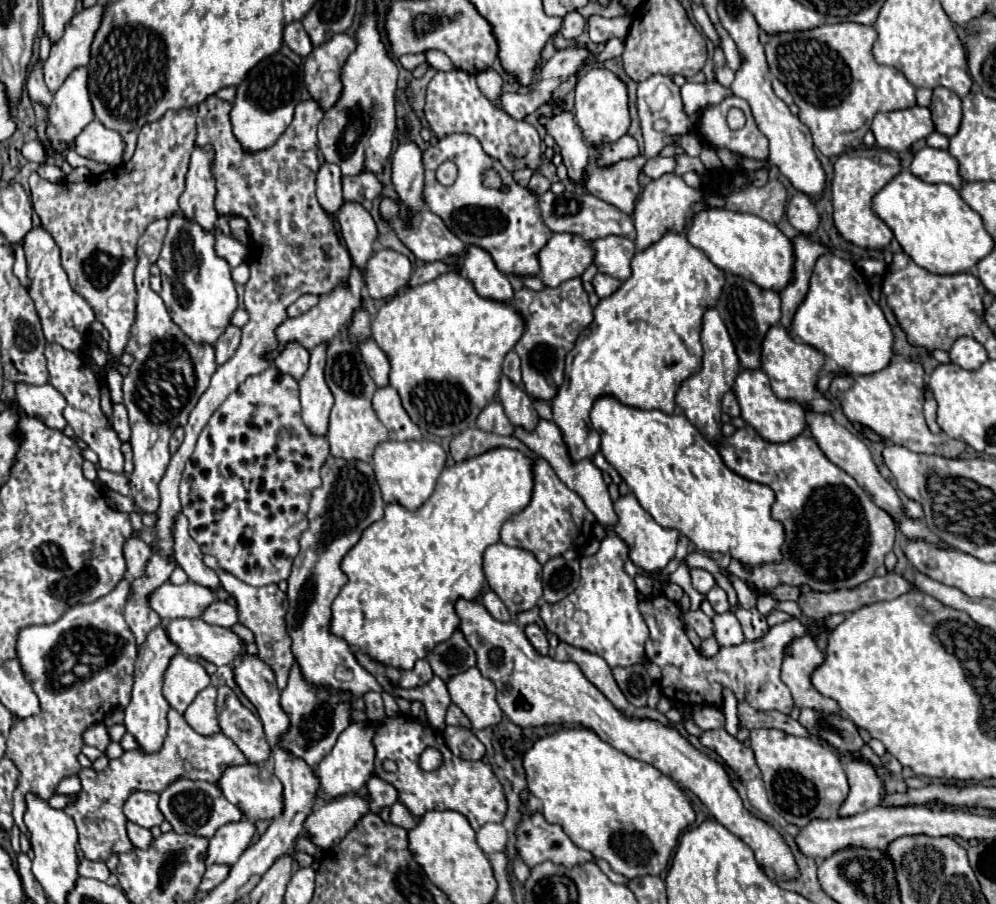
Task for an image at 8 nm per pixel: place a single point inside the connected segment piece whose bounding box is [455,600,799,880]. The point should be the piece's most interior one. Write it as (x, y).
(533, 690)

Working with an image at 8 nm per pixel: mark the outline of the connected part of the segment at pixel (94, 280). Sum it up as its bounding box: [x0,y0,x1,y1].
[29,108,195,360]

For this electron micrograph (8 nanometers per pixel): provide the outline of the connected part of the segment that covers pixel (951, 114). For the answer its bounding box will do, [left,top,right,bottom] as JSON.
[931,88,961,136]

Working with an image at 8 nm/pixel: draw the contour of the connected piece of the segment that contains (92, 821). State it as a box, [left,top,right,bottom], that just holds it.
[65,710,247,860]

